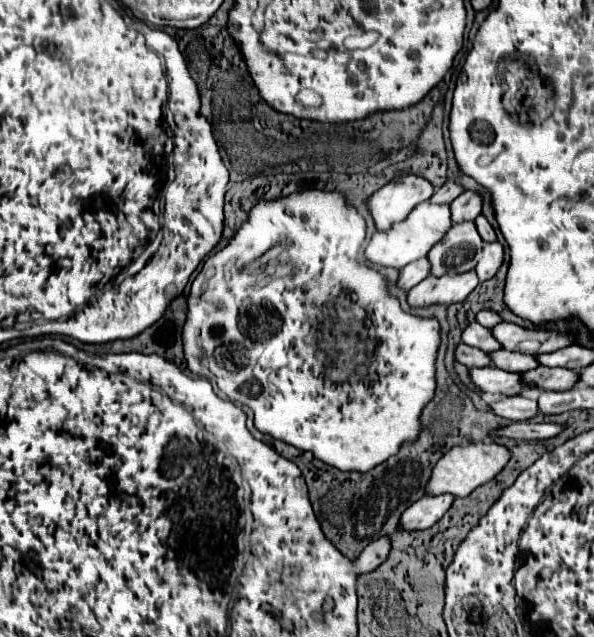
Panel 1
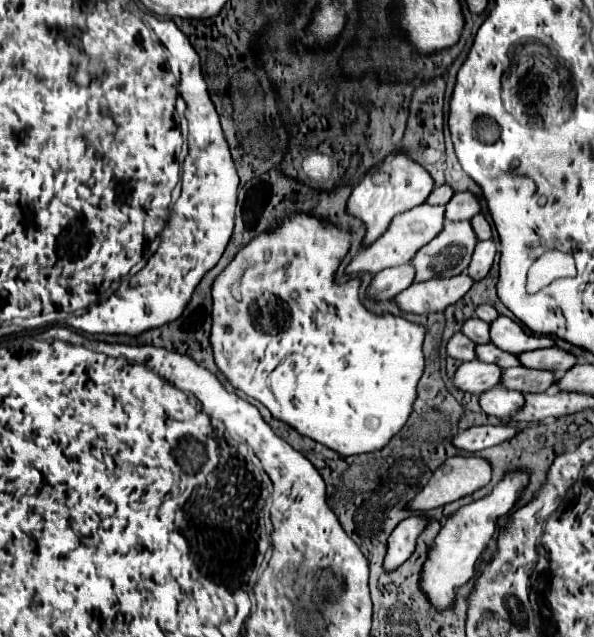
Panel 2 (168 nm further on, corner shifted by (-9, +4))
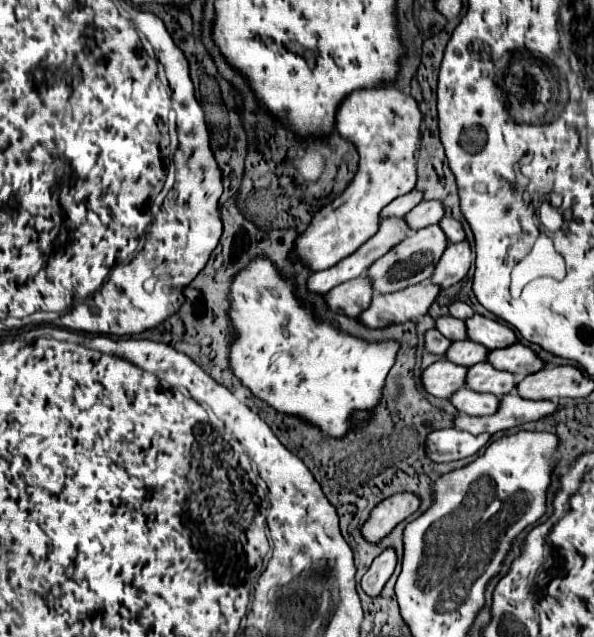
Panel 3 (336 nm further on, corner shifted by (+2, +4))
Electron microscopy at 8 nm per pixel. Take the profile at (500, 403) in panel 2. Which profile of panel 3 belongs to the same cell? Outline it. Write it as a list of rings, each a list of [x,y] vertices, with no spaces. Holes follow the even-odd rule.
[[[464,386],[452,396],[452,404],[458,412],[468,416],[490,416],[500,408],[500,398],[494,394],[480,394]]]

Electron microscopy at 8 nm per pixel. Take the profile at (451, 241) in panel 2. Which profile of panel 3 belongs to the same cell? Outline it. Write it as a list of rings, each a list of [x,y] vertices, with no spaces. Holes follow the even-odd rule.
[[[432,224],[428,228],[412,232],[404,242],[398,244],[398,248],[392,248],[392,252],[388,252],[380,260],[376,260],[376,264],[372,264],[372,268],[368,270],[368,276],[372,276],[376,292],[380,292],[380,294],[398,292],[410,284],[418,284],[422,280],[432,278],[434,268],[440,262],[446,248],[448,248],[448,238],[446,238],[444,230],[438,224]]]

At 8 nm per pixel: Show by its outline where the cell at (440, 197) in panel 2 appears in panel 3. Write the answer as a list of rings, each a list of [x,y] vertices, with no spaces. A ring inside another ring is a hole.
[[[412,190],[410,194],[404,194],[400,198],[396,198],[392,204],[388,204],[384,210],[382,210],[382,218],[386,216],[406,216],[416,204],[420,204],[424,200],[424,194],[420,190]]]

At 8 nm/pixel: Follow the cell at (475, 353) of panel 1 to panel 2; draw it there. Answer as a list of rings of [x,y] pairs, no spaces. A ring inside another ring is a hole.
[[[461,332],[453,334],[451,340],[447,342],[447,354],[451,358],[457,358],[461,362],[467,362],[467,360],[475,360],[475,344],[463,336]]]

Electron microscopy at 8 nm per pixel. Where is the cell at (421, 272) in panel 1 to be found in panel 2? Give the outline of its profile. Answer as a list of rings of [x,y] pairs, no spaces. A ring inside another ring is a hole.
[[[403,264],[397,268],[381,270],[373,276],[367,294],[371,300],[391,300],[399,292],[403,292],[407,286],[411,286],[411,280],[415,276],[415,270],[411,264]]]

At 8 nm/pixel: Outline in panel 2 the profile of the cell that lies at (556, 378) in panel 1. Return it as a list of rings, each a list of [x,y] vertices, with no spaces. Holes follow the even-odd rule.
[[[505,368],[501,370],[499,386],[505,390],[517,392],[545,392],[549,386],[555,384],[555,376],[547,370],[531,370],[531,368]]]

